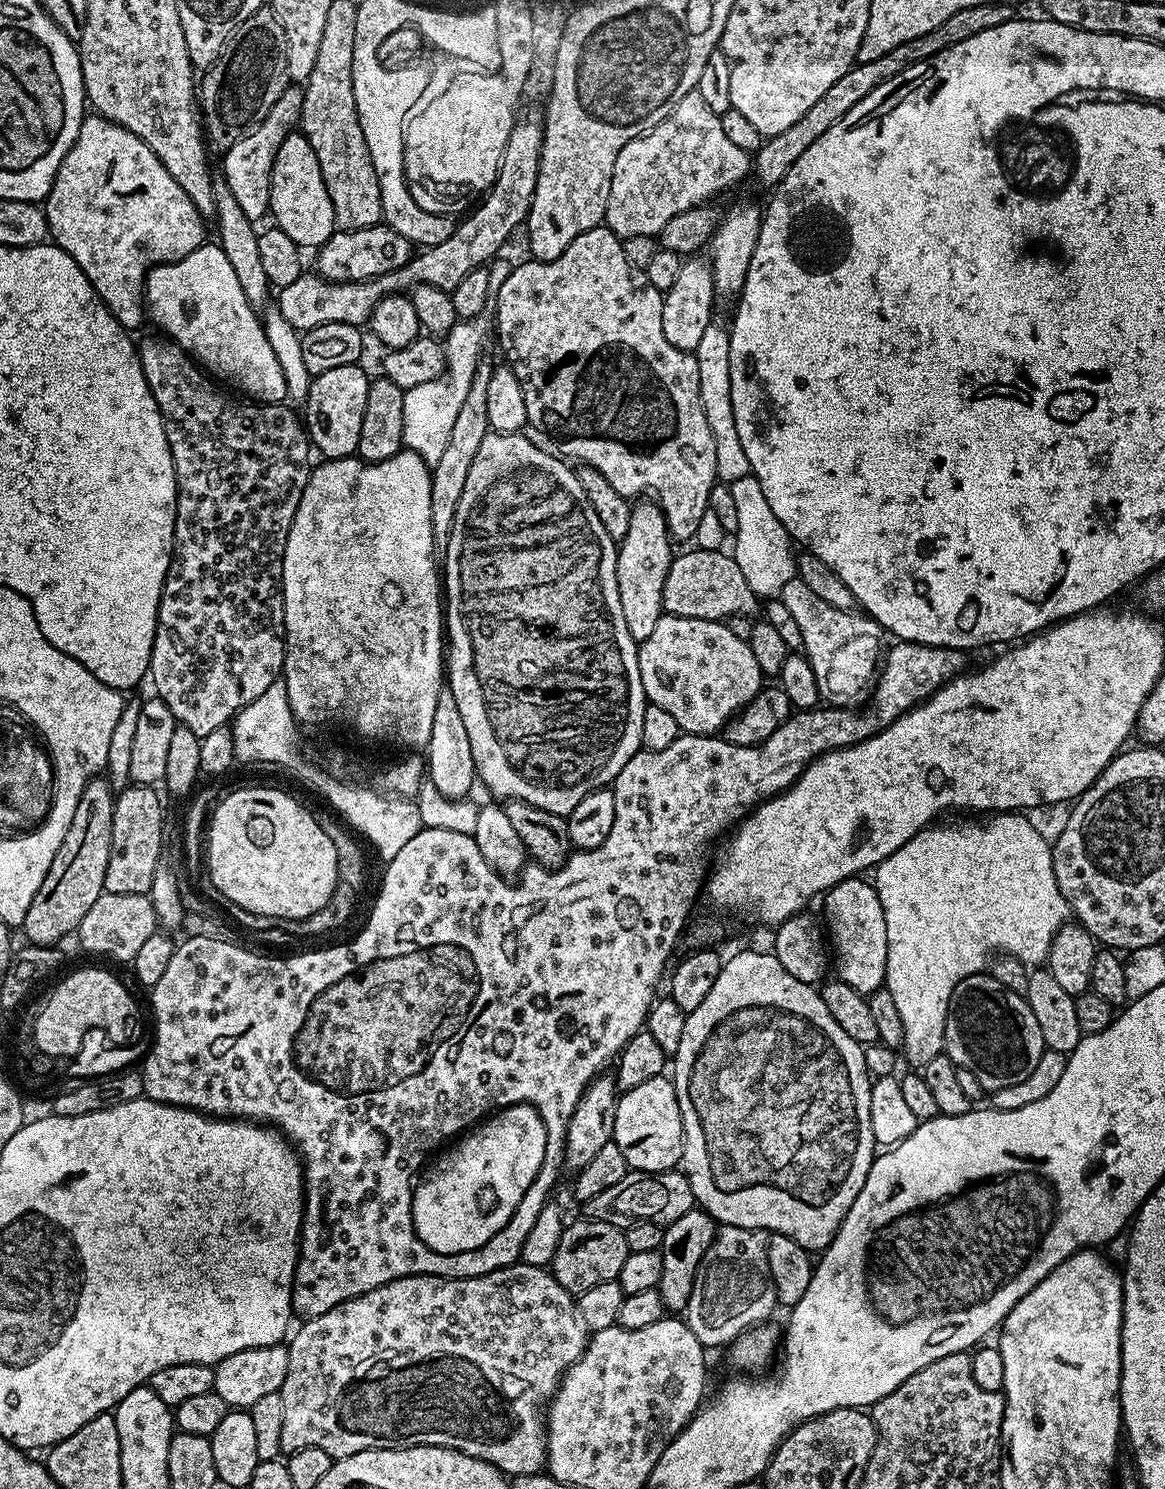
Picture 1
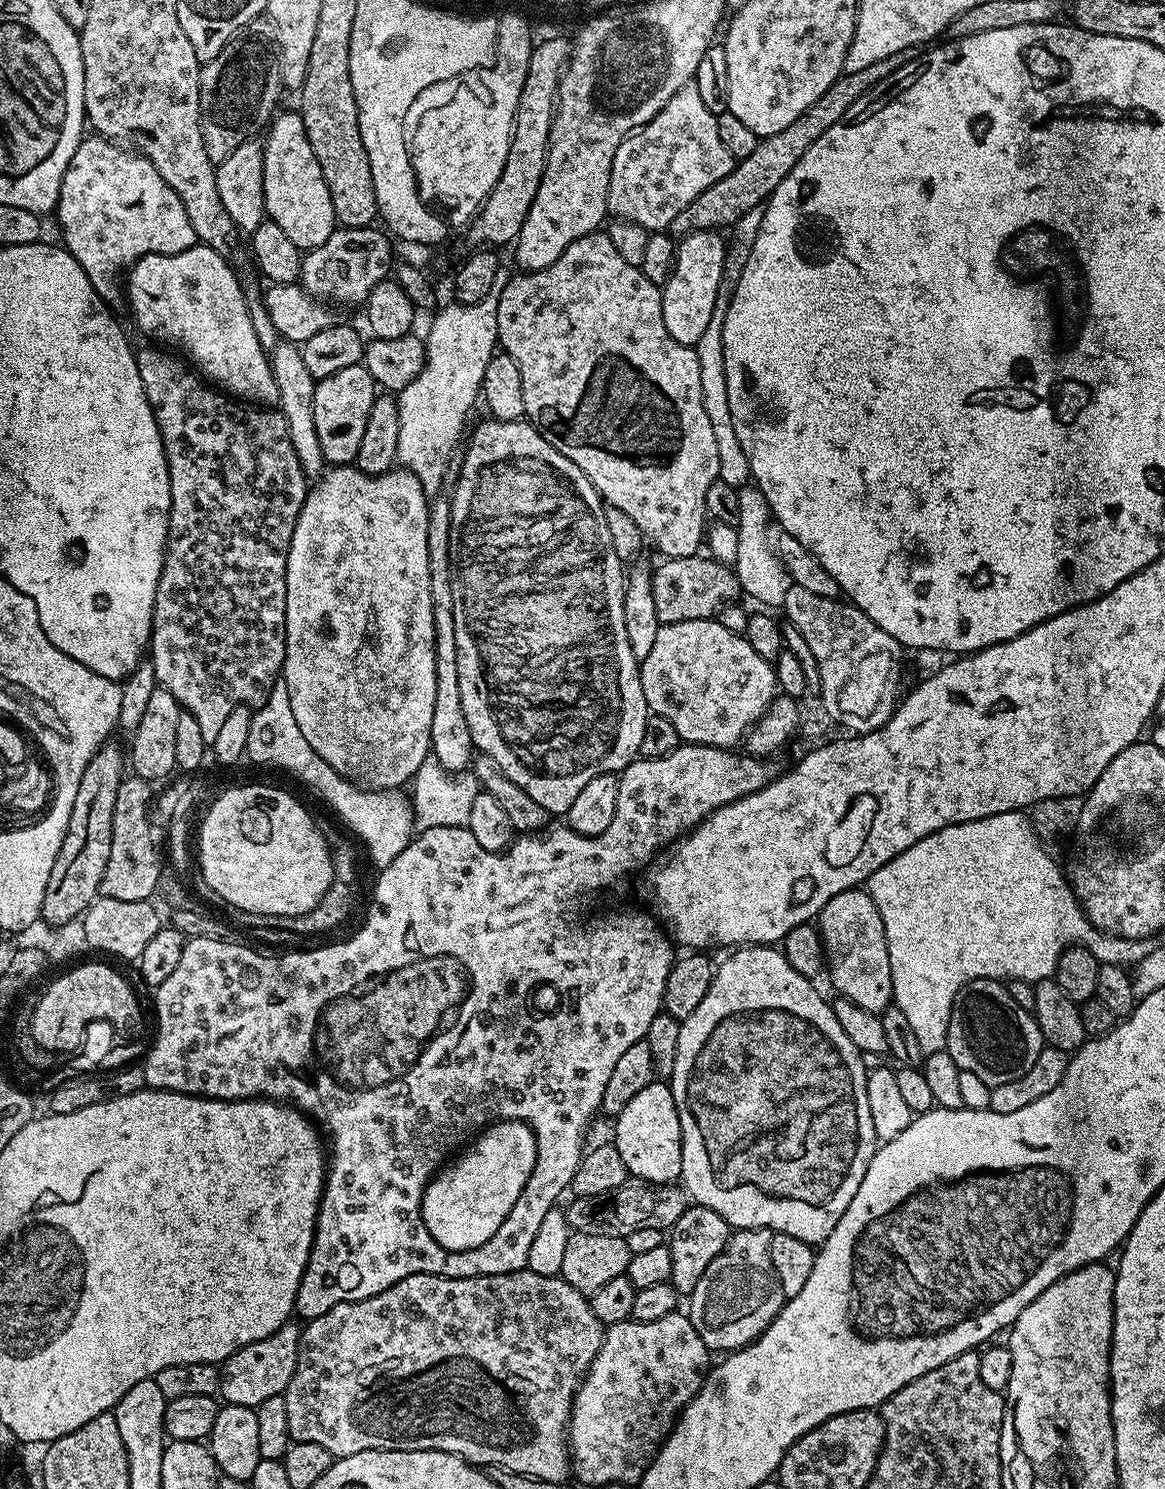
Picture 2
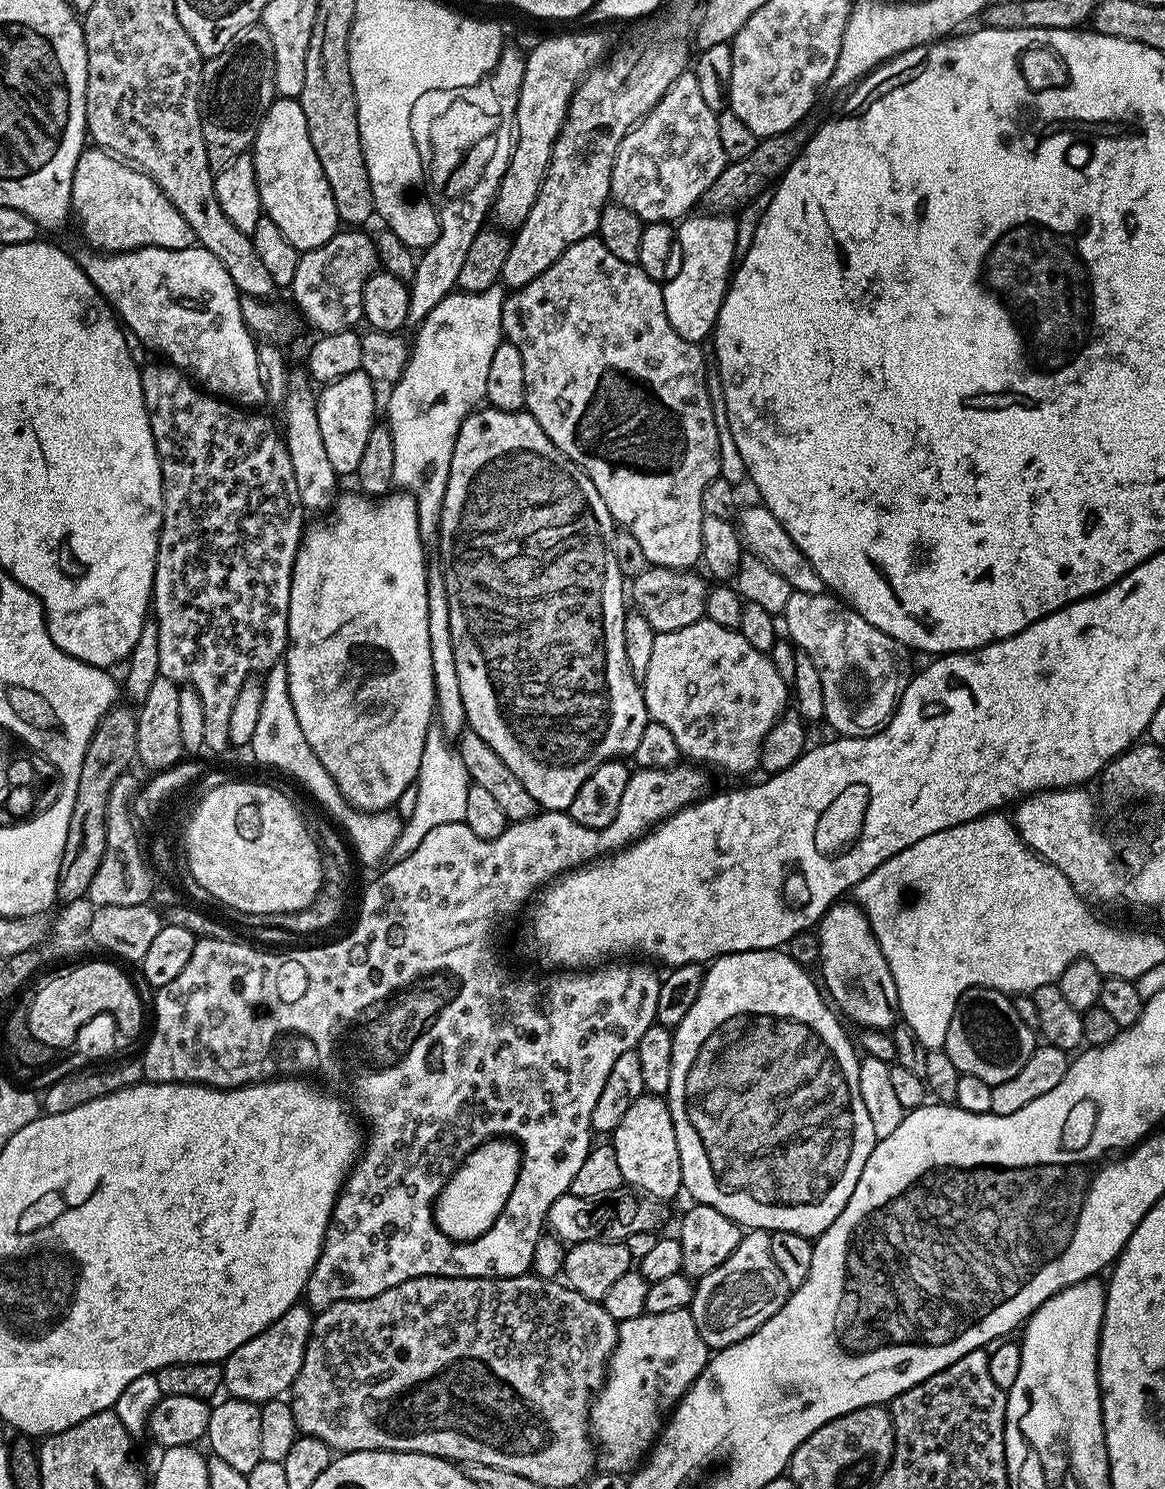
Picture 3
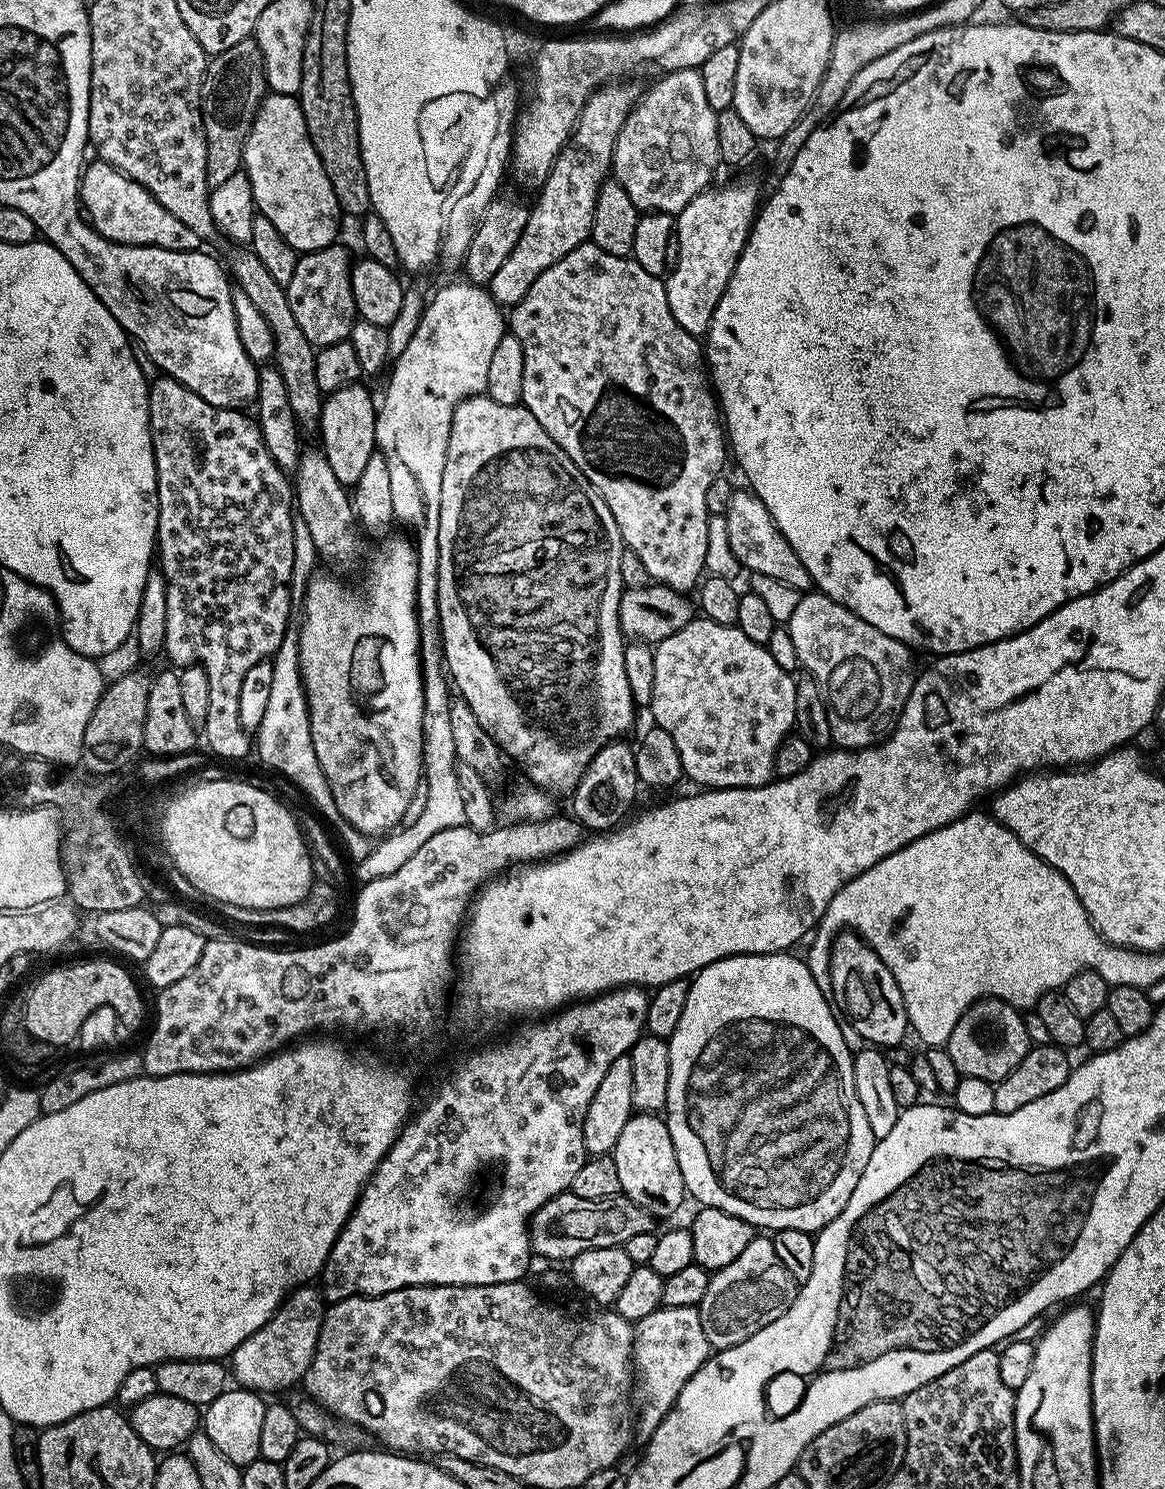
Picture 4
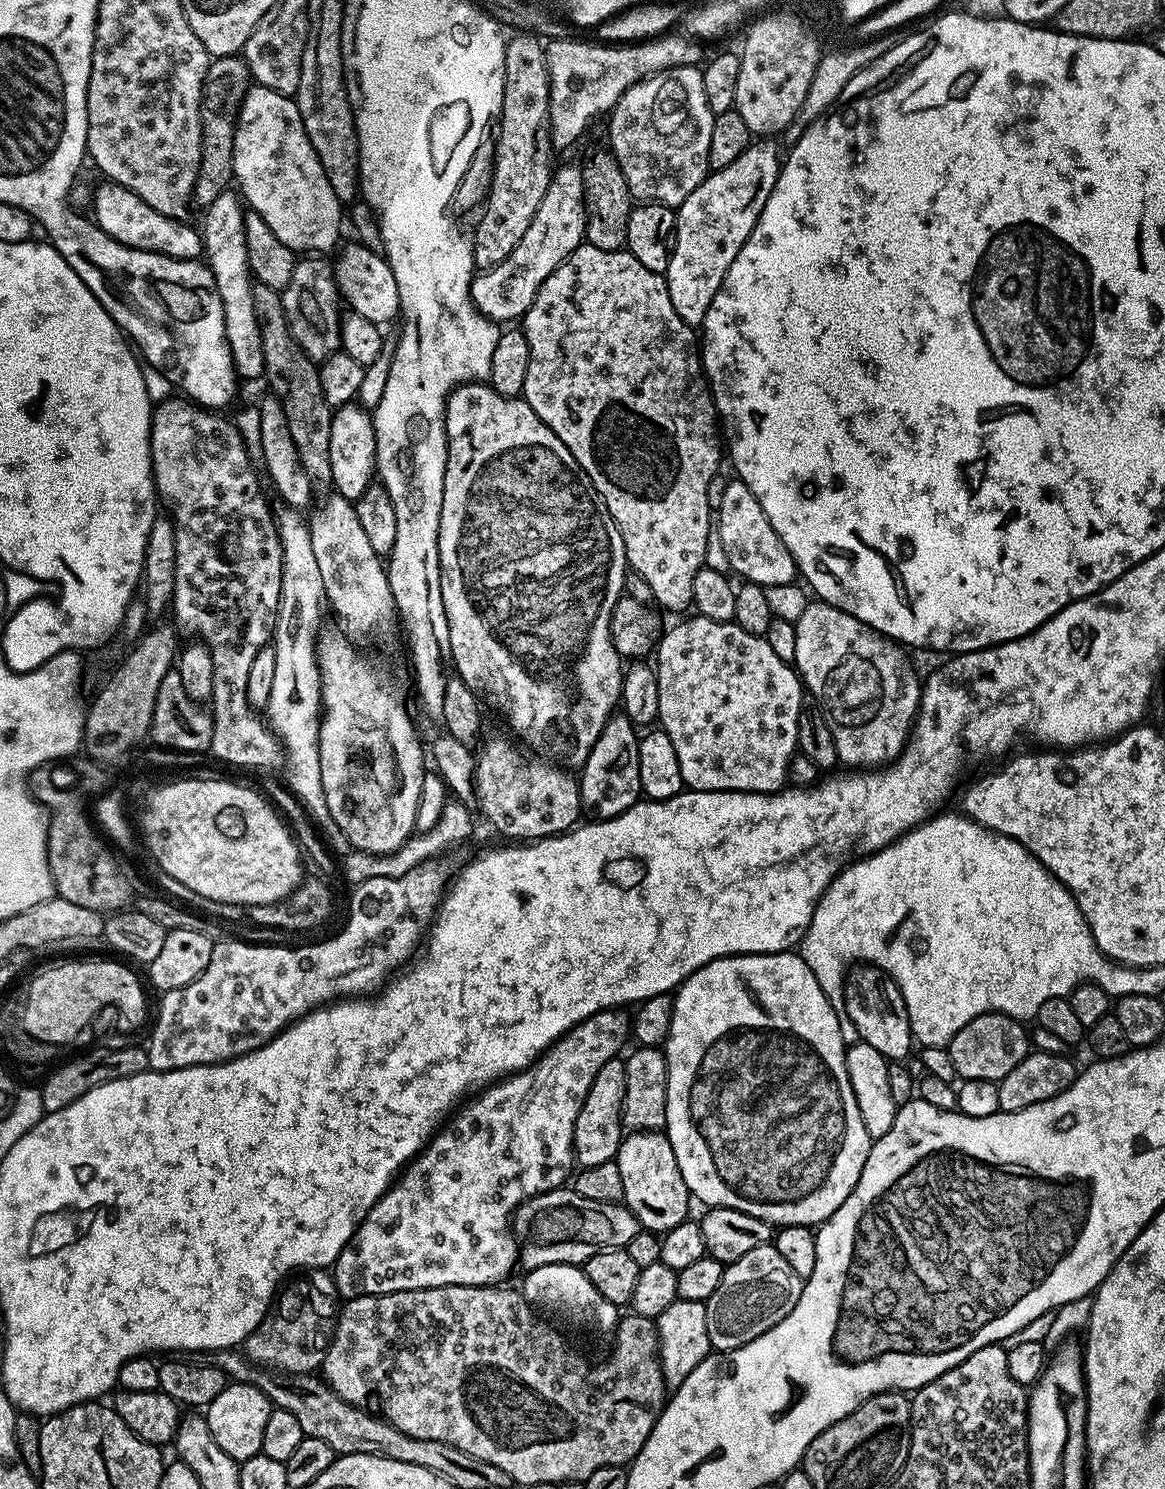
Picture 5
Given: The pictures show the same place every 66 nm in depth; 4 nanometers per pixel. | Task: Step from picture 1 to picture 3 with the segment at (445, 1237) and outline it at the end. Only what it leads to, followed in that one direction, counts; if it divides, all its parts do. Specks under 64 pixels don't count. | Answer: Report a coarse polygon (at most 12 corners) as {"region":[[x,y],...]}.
{"region":[[487,1140],[436,1197],[440,1232],[476,1240],[518,1182],[520,1145]]}

